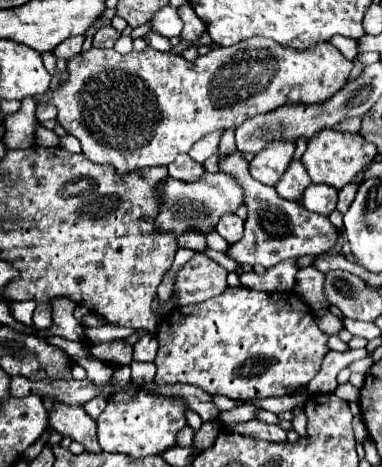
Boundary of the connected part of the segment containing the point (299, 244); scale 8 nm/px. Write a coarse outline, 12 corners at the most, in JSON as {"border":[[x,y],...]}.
{"border":[[241,152],[219,162],[247,206],[227,256],[273,268],[337,242],[327,216],[251,178]]}

